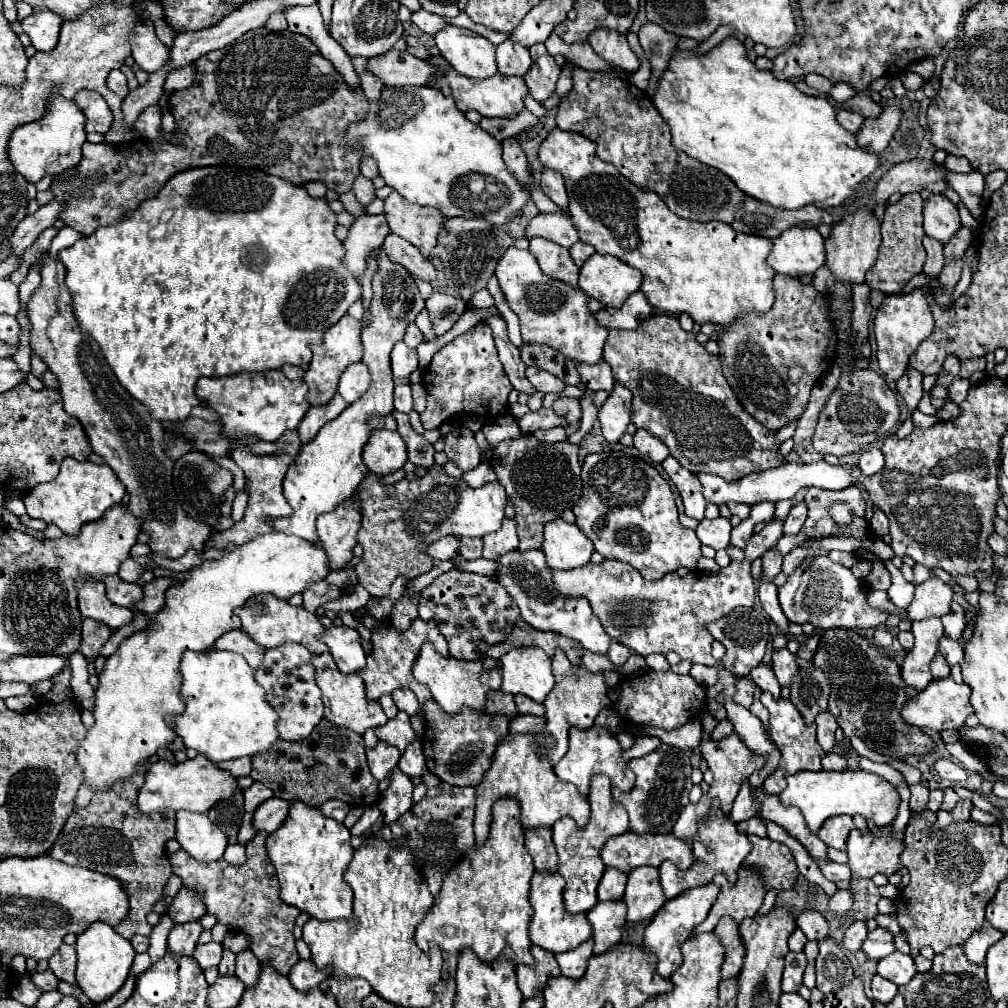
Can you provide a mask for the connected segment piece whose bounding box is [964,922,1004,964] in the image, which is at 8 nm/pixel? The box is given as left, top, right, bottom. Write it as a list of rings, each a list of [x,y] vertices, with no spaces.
[[[984,922],[984,926],[974,932],[968,942],[964,944],[964,952],[966,952],[966,958],[974,964],[984,964],[986,960],[986,952],[992,944],[996,944],[1004,934],[996,928],[992,928],[988,922]]]

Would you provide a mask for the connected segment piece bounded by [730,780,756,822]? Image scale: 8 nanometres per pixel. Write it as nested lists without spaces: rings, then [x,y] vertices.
[[[748,780],[742,784],[736,800],[734,800],[734,808],[730,812],[730,818],[734,822],[742,822],[742,820],[750,820],[752,816],[756,816],[756,810],[752,806],[752,798],[750,798],[750,784]]]

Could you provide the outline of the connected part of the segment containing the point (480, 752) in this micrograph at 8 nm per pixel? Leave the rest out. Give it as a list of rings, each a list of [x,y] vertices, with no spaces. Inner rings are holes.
[[[434,700],[426,702],[426,730],[422,734],[422,746],[428,770],[450,786],[480,784],[492,764],[496,744],[508,734],[508,724],[510,720],[506,716],[490,716],[486,712],[478,714],[468,708],[464,708],[462,714],[448,718]]]

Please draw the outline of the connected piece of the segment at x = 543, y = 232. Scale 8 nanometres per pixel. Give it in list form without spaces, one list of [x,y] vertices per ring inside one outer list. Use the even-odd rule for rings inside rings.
[[[566,212],[538,214],[536,218],[530,220],[530,224],[526,228],[526,236],[528,238],[542,236],[546,240],[552,240],[552,242],[564,246],[564,248],[570,248],[572,244],[576,244],[580,240],[570,214],[566,214]]]

